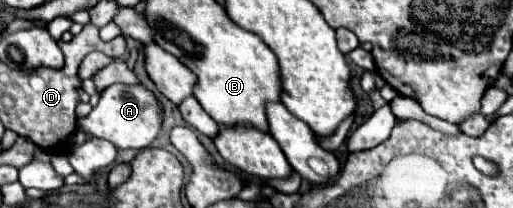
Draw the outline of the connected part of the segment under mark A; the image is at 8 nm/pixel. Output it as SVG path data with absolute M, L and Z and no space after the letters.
M115 83L101 91L99 103L87 117L77 119L77 129L85 131L91 137L107 139L119 149L147 149L163 127L163 105L145 85L125 85Z

